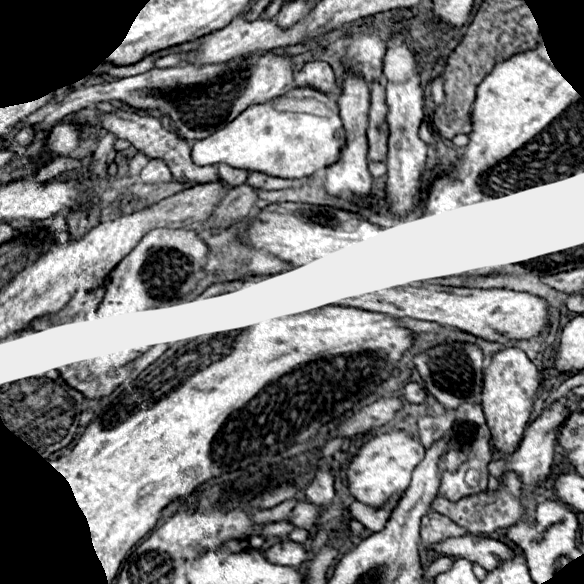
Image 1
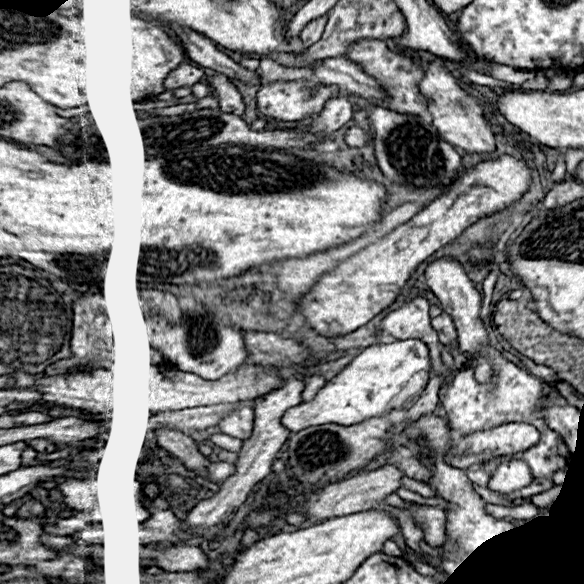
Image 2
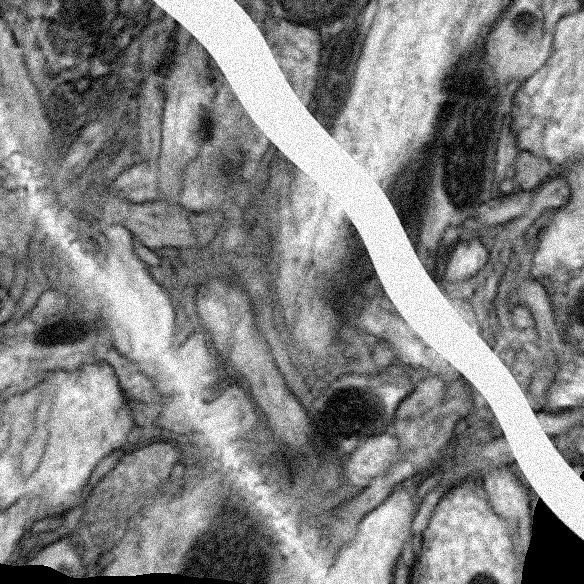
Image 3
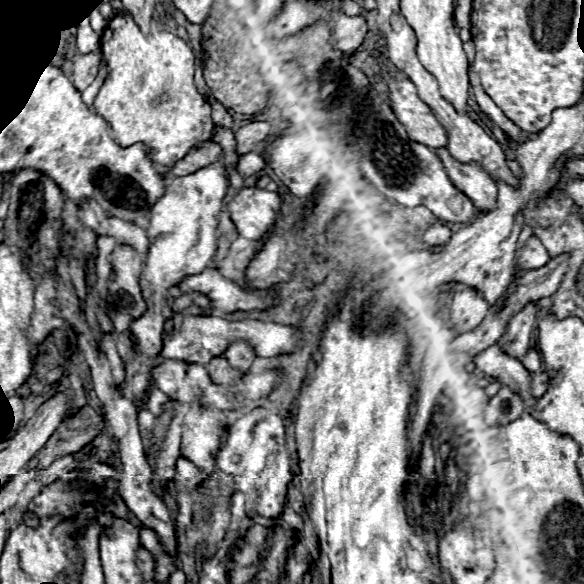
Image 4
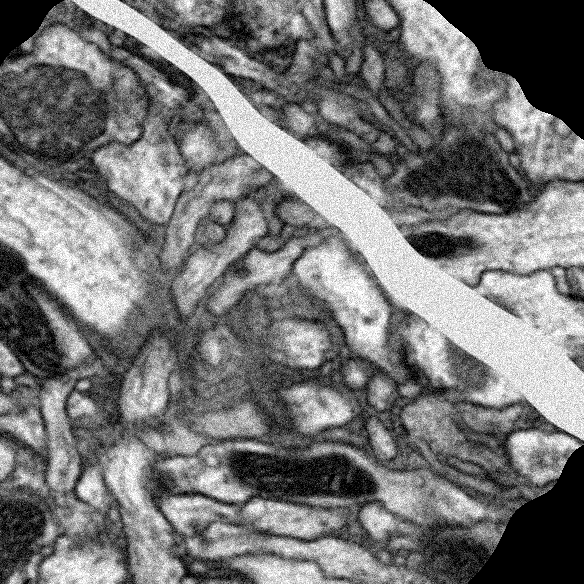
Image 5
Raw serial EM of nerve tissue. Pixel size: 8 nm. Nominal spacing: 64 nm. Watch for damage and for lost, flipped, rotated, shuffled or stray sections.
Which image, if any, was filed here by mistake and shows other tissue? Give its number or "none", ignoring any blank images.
none

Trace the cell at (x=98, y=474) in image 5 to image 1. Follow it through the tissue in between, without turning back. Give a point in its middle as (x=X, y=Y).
(x=435, y=529)

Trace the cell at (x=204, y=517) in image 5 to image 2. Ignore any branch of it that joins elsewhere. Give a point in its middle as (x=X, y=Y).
(x=349, y=77)

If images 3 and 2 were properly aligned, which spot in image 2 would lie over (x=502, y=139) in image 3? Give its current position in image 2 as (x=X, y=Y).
(x=154, y=105)

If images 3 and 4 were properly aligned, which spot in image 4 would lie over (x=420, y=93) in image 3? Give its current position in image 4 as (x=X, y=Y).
(x=386, y=475)

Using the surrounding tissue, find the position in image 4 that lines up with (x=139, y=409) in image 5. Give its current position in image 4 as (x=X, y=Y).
(x=422, y=275)

